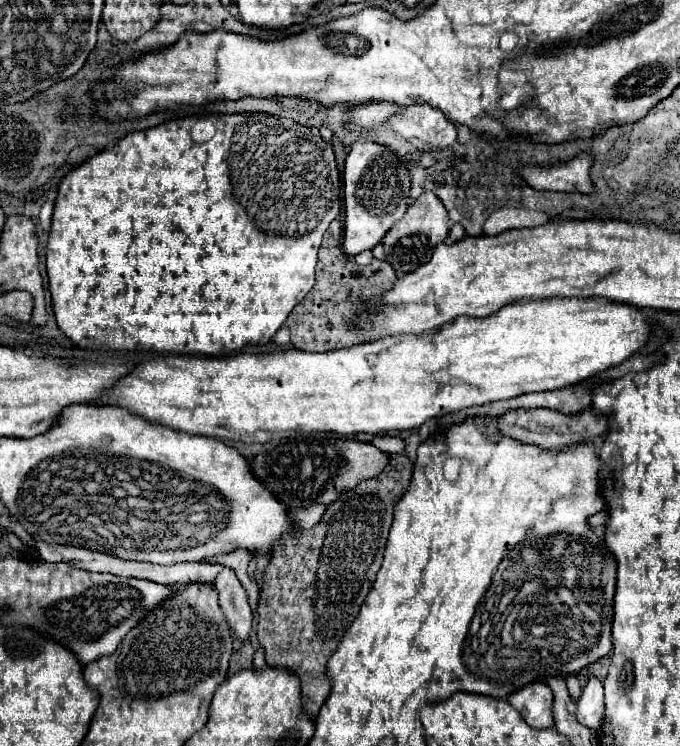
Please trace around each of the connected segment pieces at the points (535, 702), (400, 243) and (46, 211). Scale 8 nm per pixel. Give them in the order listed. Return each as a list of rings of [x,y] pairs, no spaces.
[[[529,684],[509,696],[509,704],[519,710],[531,728],[553,728],[553,692],[547,684]]]
[[[423,192],[417,200],[413,200],[407,214],[387,232],[387,238],[383,238],[387,262],[395,268],[397,276],[413,272],[431,258],[435,246],[445,242],[447,236],[449,236],[449,216],[443,202],[433,192]]]
[[[47,200],[47,202],[41,206],[39,222],[41,222],[41,228],[43,228],[45,232],[49,232],[49,226],[51,226],[51,216],[53,216],[53,208],[55,208],[55,202],[53,202],[53,200]]]

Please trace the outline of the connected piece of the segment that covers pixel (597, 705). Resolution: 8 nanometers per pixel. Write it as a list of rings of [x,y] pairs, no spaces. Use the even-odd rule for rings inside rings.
[[[589,678],[579,698],[579,710],[575,712],[579,724],[601,724],[603,720],[603,684],[597,678]]]

